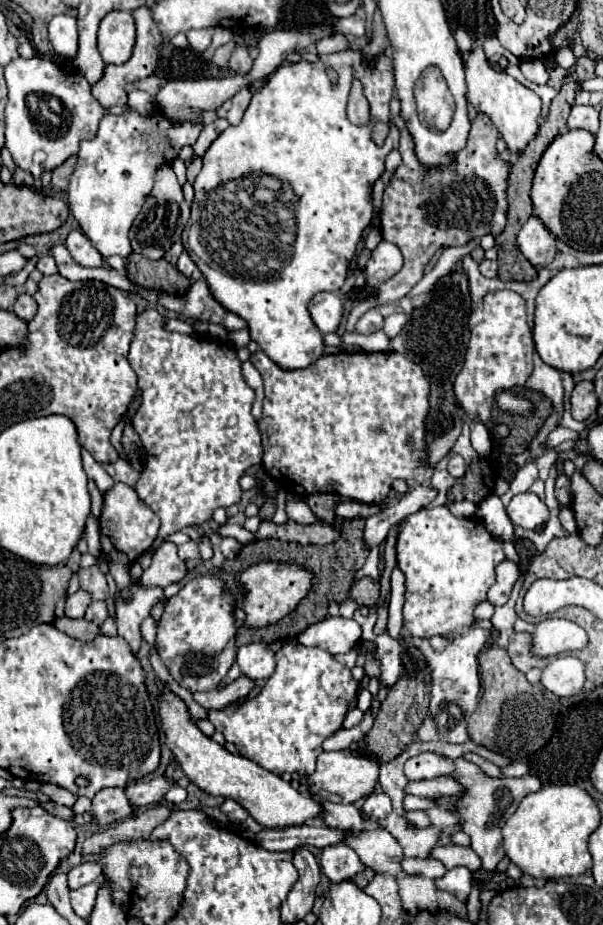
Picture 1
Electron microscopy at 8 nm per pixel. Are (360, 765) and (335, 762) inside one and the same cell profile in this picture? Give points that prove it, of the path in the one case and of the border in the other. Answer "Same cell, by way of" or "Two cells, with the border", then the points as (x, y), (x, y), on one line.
Same cell, by way of (348, 762)

